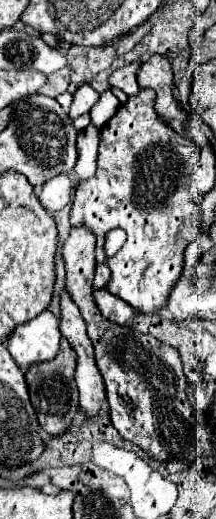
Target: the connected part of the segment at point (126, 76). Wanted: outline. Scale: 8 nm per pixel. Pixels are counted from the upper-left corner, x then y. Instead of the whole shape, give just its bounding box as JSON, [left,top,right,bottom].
[108,62,140,96]

